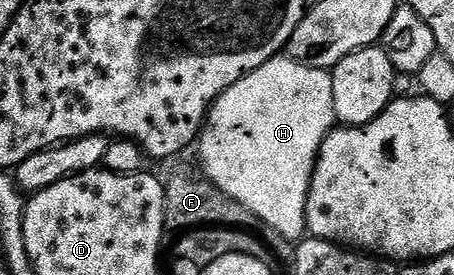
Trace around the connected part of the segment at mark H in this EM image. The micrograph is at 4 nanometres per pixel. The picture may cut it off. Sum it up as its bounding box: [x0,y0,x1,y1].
[197,53,336,241]

